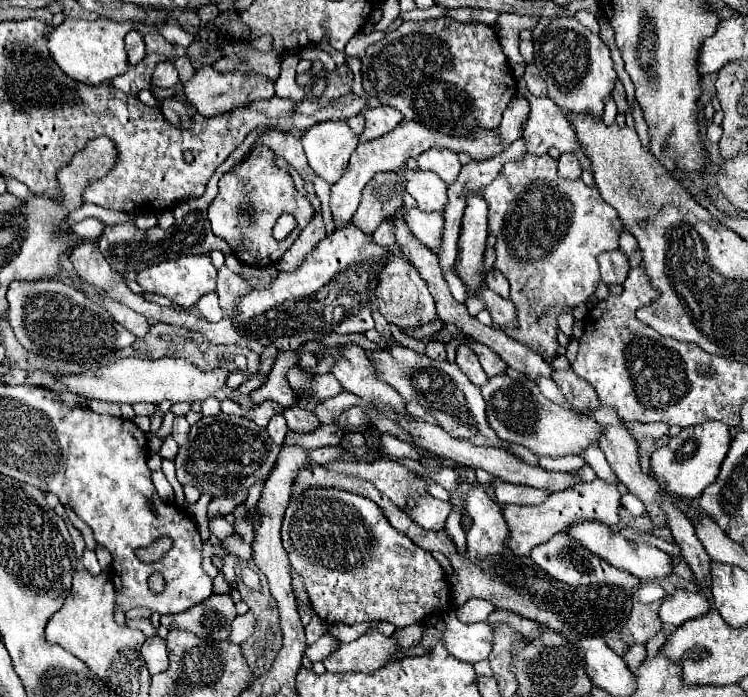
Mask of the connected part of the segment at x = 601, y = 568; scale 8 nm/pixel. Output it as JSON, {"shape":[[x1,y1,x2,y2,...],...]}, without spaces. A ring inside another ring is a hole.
{"shape":[[559,532,555,534,547,544,539,544,535,546,535,550,531,550,531,558,535,560,537,566,541,566,549,576,567,582,571,586,587,586,587,584,617,584,623,588,633,588,633,592,639,588,641,580,635,576,631,576,629,572,623,572,621,568,615,568,611,564,607,564,607,560,601,560,599,556,595,556,593,552,589,552,587,548,583,548,583,544,579,544,573,536]]}

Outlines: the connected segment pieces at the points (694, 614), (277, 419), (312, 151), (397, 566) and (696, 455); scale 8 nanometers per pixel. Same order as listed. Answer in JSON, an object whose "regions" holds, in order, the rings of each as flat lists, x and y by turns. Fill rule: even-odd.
{"regions":[[[677,590,673,596,667,596,663,600,659,614,661,614,661,620,665,626,677,628,687,620,705,616,709,610,713,610,713,604,703,594]],[[275,414,275,416,269,420,269,426,266,427,266,430,273,442,281,445,289,429,285,418,279,416,279,414]],[[331,120,311,126,301,142,315,174,329,184,335,184,343,176,349,156,359,144,359,136,345,122]],[[309,488,291,500,281,536,291,568,303,578,313,610,327,624,385,620,393,626,409,626,453,608,451,584,439,562,395,530,369,498]],[[707,422,707,424,699,424,699,426,691,426,691,428,683,428,675,438,671,438,671,442,665,446,665,450,655,450,655,456,651,456,651,472,655,472,655,476,659,476,665,484,667,490,679,498,687,498,687,500,695,500,701,496,701,492,713,484,717,480,719,474,719,466,729,450,731,444,731,436,729,436,729,428,721,422]]]}

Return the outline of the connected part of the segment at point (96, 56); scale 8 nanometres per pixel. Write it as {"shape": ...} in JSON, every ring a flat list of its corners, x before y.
{"shape":[[107,18,99,20,65,20,61,26,51,30,49,36,49,52,57,66,77,82,83,84,103,84,113,80,115,76,127,72,127,52,123,46,123,38,127,32,135,30,133,22,113,22]]}

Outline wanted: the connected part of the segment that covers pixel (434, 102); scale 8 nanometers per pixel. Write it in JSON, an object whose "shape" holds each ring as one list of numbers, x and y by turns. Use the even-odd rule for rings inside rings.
{"shape":[[449,16,425,20,425,22,403,22,397,30,387,32,381,42,367,48,361,60,363,88,369,96,381,100,391,108,397,108,407,120,419,122,427,128,439,128,441,132,471,132,471,128,495,130,501,122,501,114,517,92,517,82,507,56,499,44,497,34,485,24,461,24]]}

